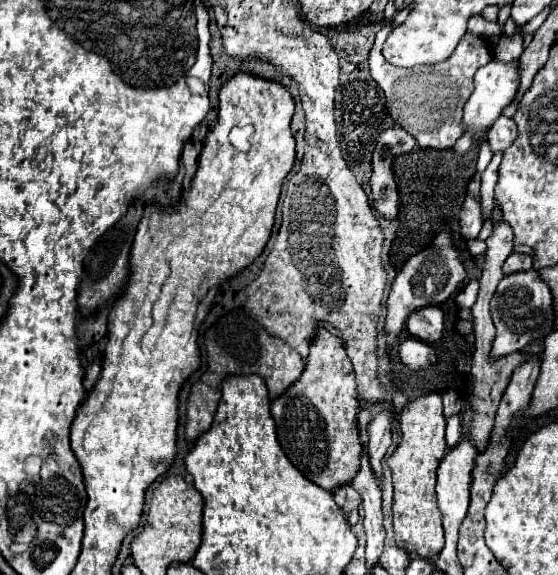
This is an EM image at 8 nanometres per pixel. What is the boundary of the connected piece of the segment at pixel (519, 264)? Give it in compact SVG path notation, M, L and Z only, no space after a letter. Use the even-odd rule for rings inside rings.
M510 253L510 257L504 263L504 275L512 275L526 269L532 269L532 257L526 253Z

